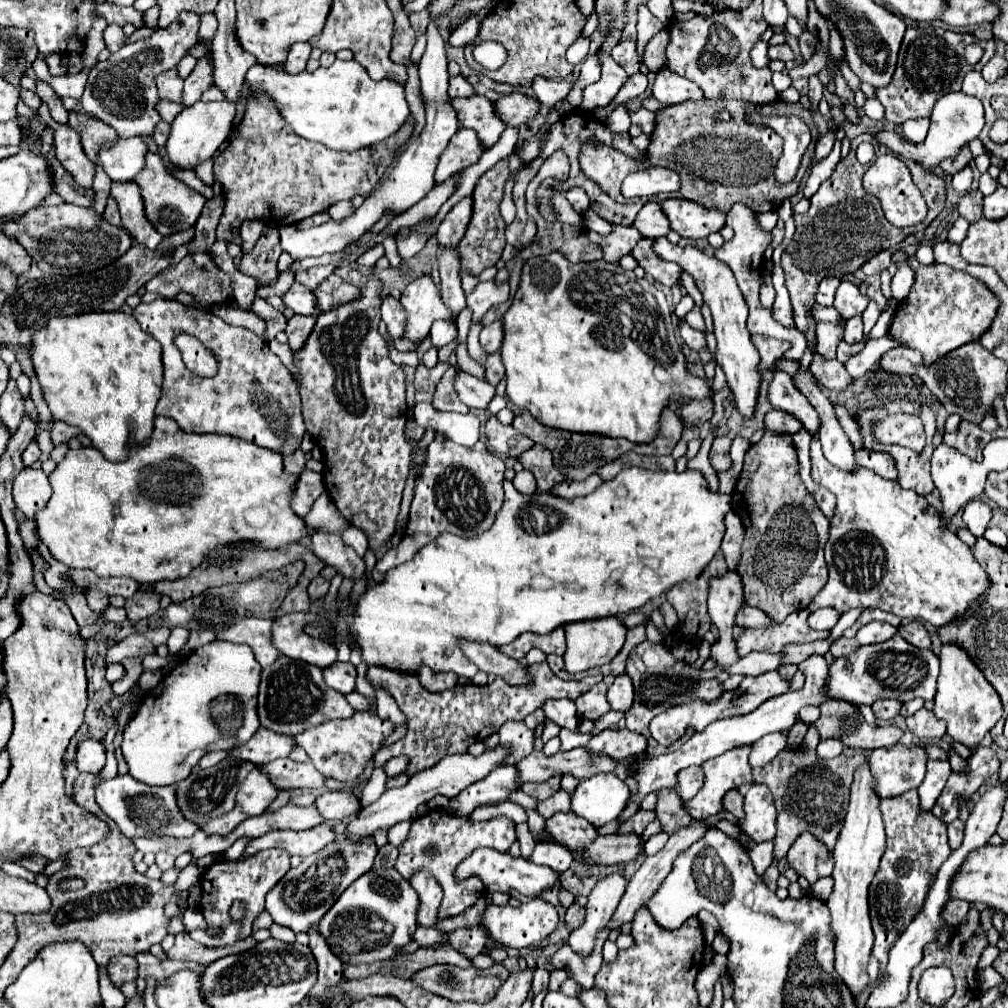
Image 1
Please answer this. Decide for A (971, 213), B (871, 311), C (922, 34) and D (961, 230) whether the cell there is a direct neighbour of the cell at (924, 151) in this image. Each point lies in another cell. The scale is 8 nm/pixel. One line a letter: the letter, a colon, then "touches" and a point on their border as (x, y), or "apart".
A: apart
B: apart
C: touches (940, 98)
D: apart

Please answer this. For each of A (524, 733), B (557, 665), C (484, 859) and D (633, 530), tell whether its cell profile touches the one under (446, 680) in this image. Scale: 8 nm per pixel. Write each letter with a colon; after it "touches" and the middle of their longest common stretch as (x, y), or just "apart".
A: apart
B: apart
C: apart
D: touches (438, 671)

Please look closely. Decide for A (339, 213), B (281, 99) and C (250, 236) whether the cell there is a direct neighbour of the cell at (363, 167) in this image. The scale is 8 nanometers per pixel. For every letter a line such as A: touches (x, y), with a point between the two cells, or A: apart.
A: touches (338, 202)
B: touches (321, 142)
C: touches (256, 219)

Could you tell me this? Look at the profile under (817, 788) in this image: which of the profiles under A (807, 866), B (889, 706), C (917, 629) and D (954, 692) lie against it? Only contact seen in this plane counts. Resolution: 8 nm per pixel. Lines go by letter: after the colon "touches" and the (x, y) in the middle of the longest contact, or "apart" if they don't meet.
A: touches (816, 837)
B: apart
C: apart
D: apart

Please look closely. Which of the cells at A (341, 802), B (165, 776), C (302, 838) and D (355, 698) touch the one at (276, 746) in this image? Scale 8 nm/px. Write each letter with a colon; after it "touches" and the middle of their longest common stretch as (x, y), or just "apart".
A: apart
B: touches (246, 740)
C: apart
D: apart

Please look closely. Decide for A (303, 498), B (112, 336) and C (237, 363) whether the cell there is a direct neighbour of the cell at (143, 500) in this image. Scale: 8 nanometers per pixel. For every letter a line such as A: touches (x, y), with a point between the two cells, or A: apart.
A: touches (289, 500)
B: touches (108, 458)
C: touches (219, 433)

